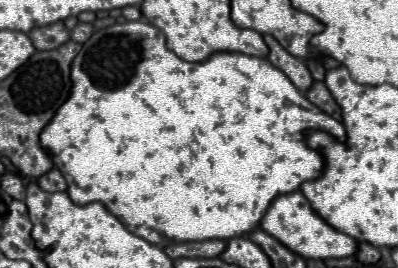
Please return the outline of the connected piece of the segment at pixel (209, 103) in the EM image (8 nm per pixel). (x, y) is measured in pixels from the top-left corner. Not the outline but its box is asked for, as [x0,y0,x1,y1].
[40,21,346,245]

